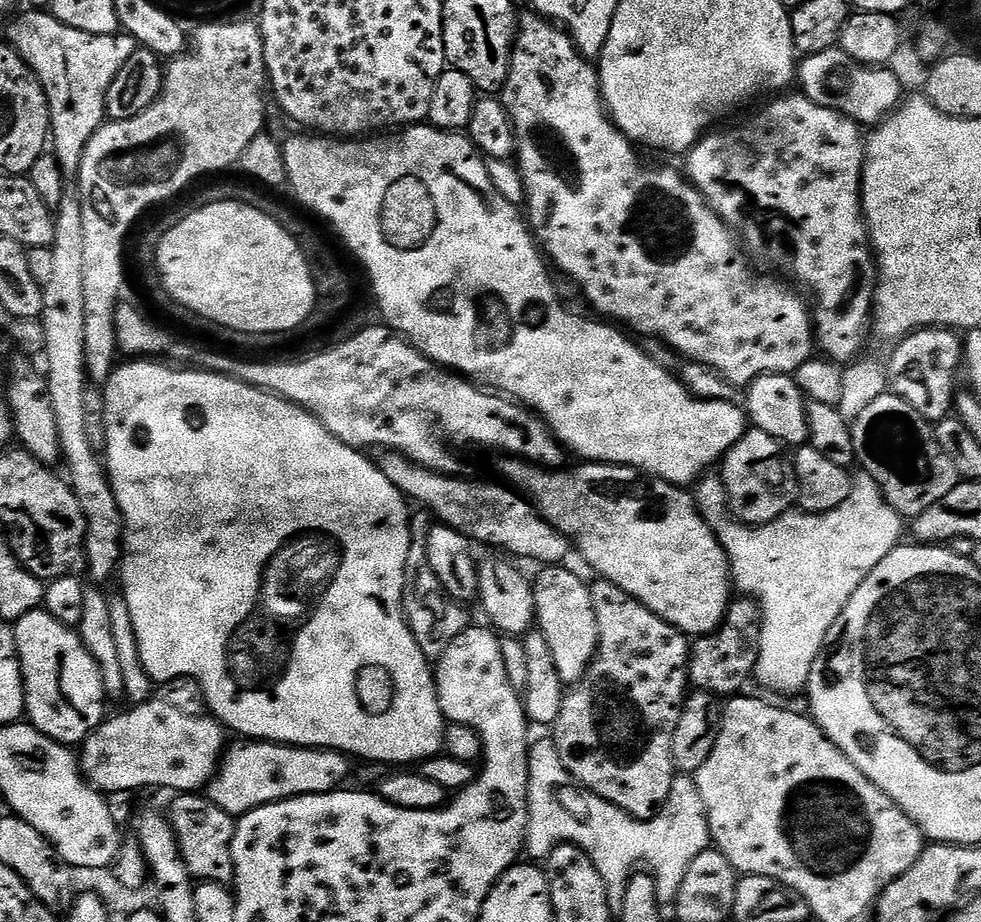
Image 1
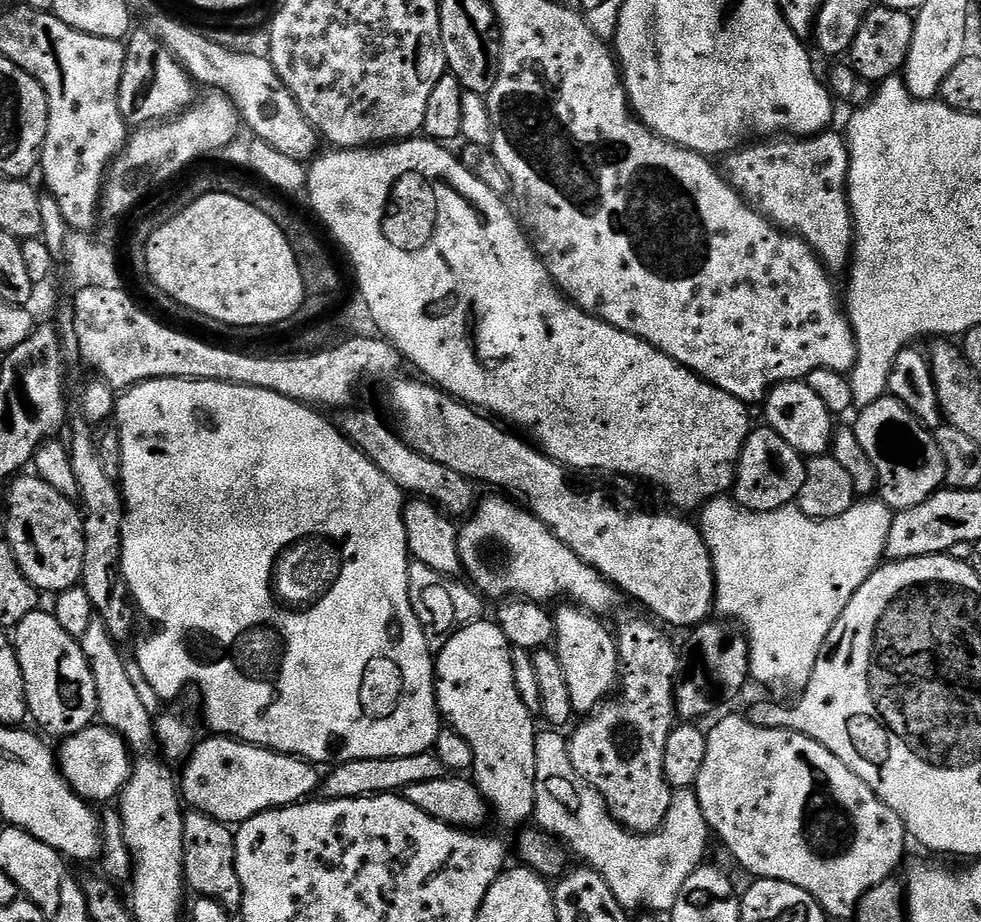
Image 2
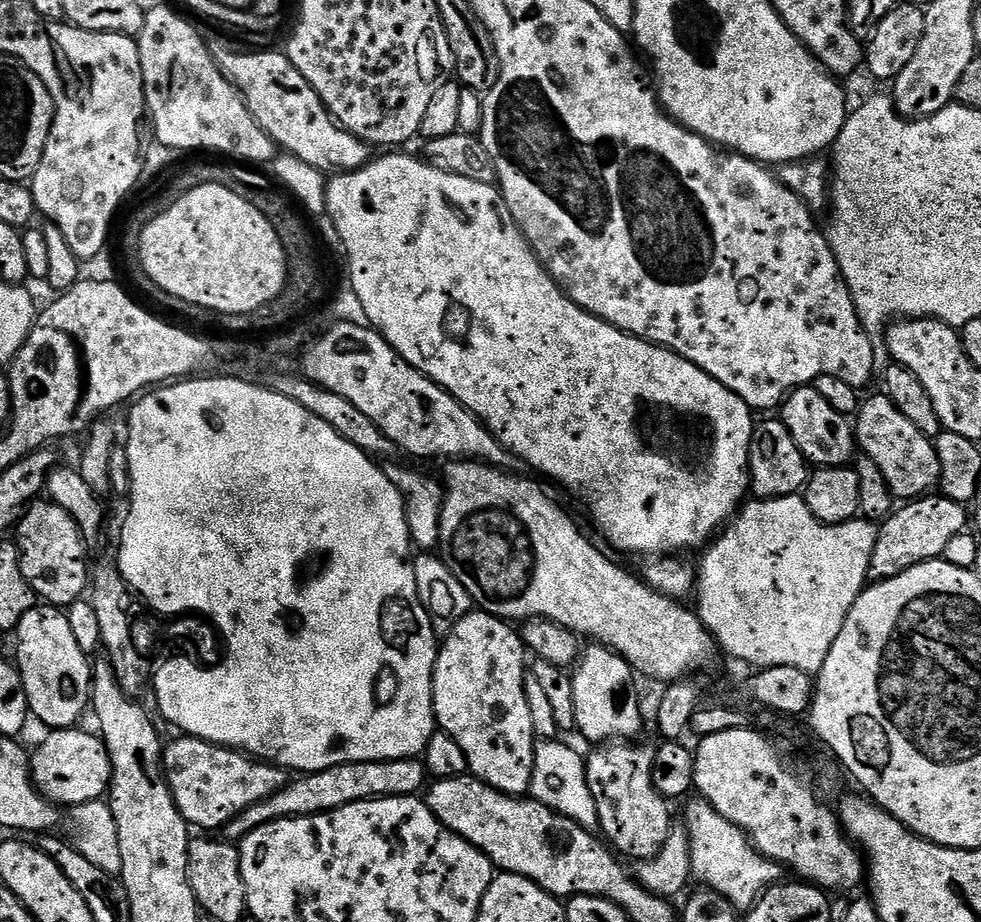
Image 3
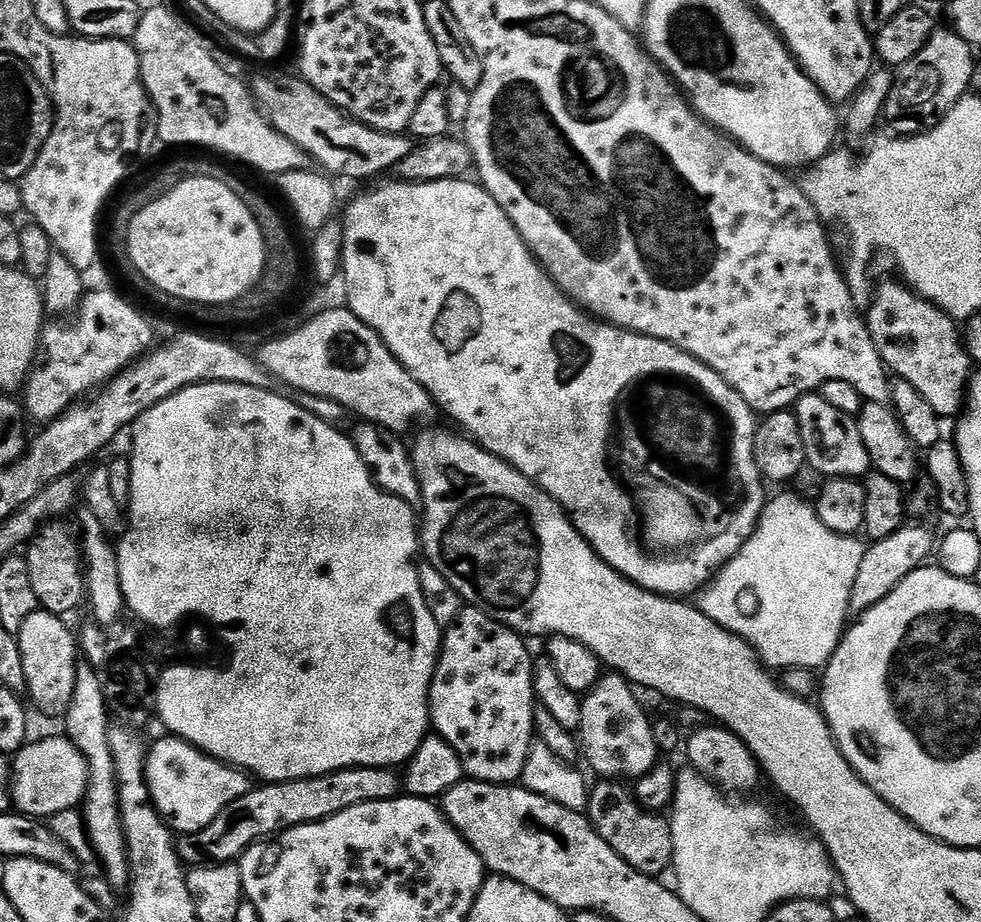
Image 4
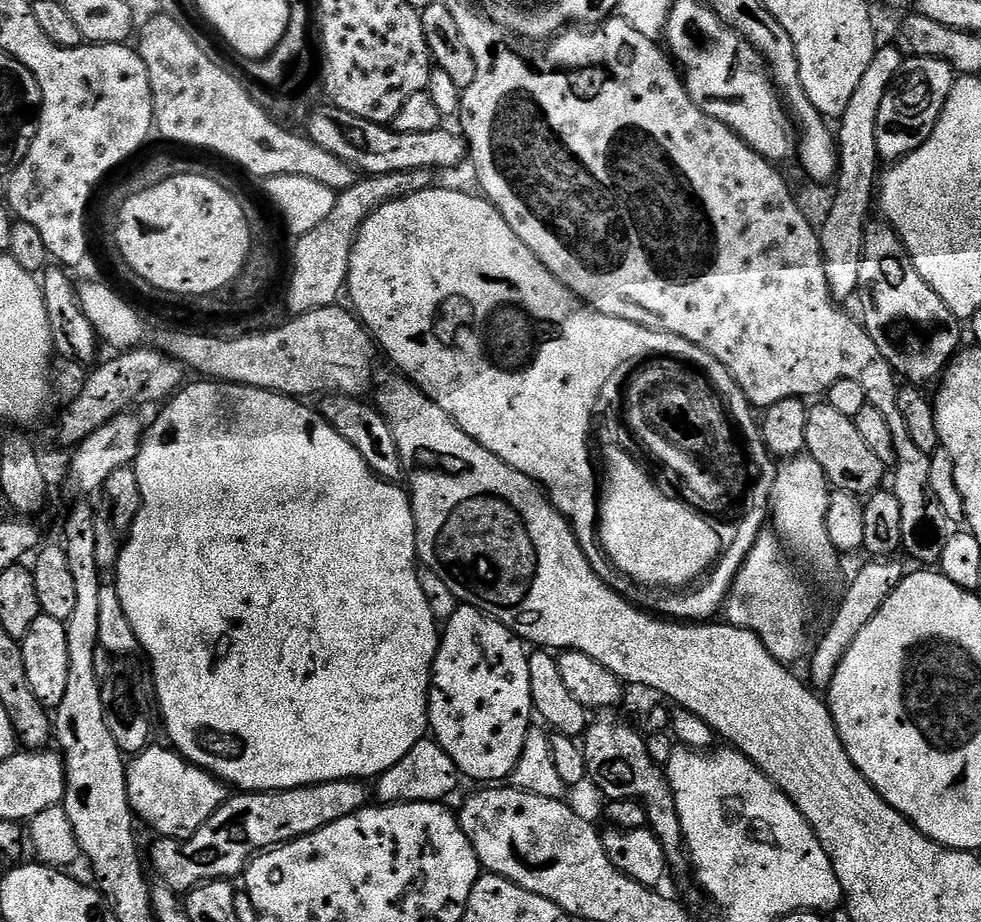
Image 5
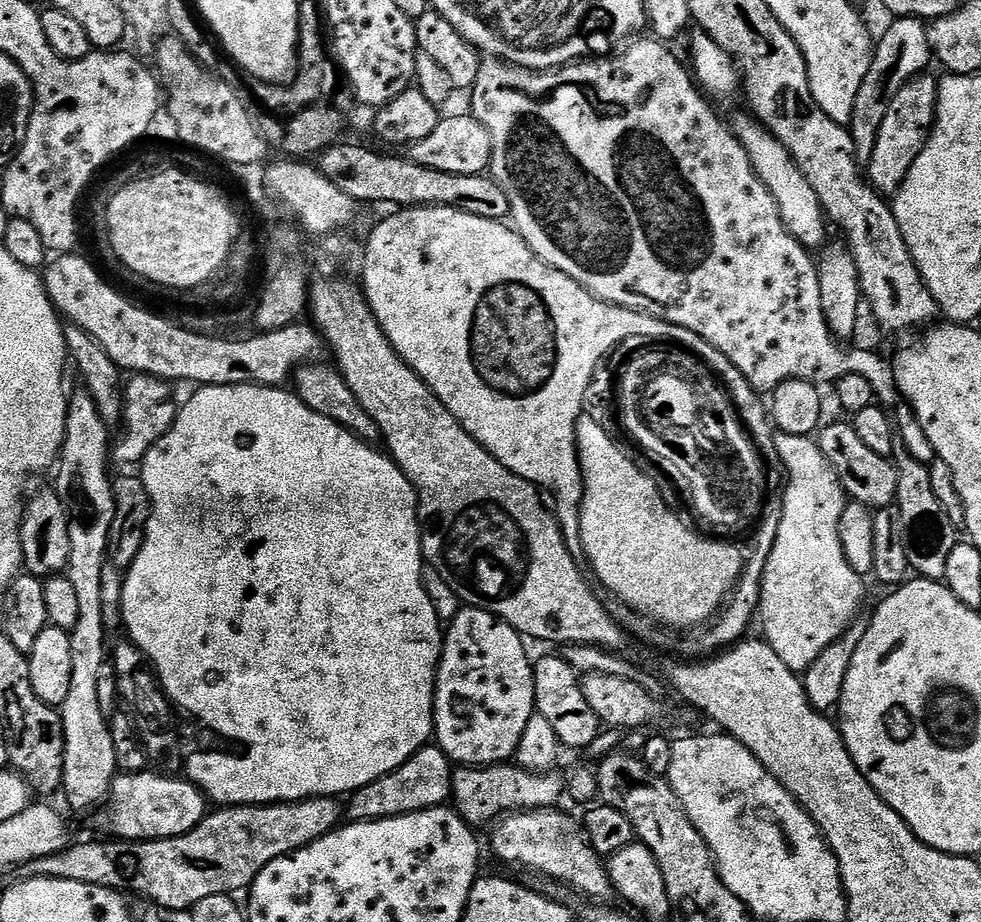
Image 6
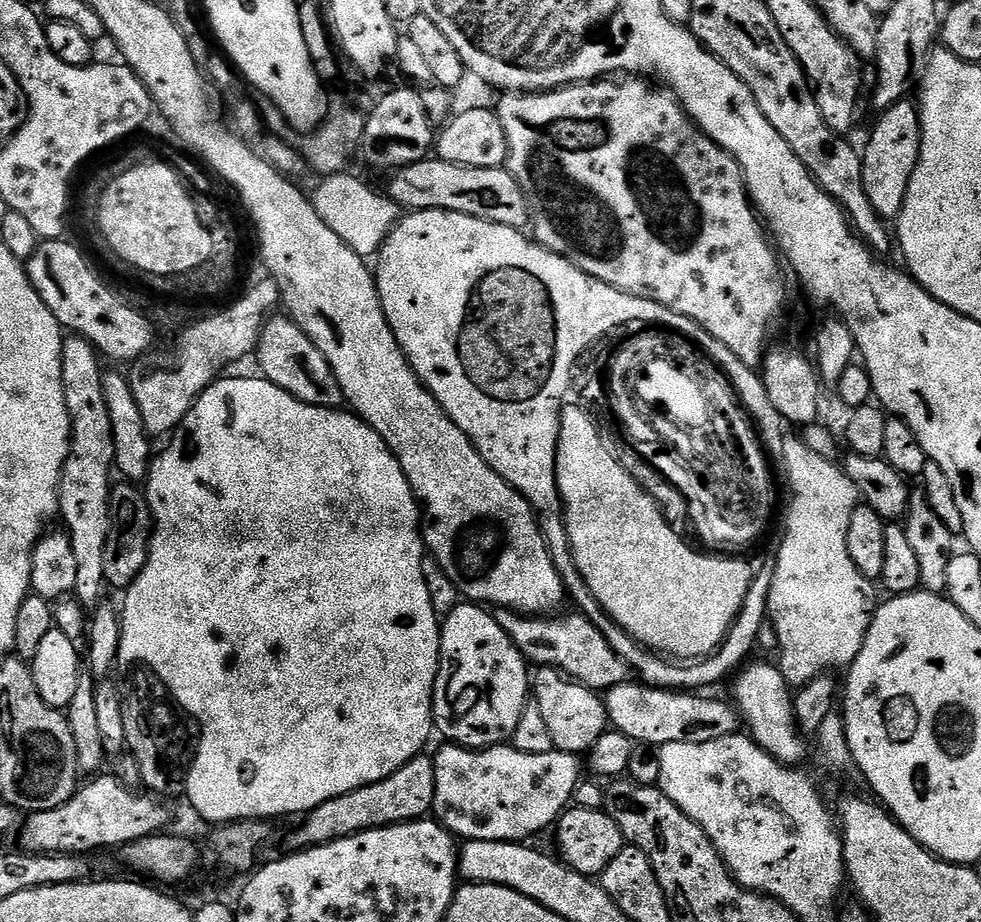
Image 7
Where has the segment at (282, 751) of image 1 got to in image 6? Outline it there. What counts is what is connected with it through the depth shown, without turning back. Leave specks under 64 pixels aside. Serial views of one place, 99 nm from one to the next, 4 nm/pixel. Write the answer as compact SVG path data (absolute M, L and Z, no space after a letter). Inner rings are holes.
M159 770L120 772L112 782L104 820L118 840L165 840L186 834L204 821L210 804L197 784ZM181 779L181 780L180 780Z

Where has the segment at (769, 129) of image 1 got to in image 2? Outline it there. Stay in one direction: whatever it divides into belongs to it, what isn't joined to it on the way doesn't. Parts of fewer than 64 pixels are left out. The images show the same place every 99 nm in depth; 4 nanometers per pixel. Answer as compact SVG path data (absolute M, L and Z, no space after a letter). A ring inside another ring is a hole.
M825 130L815 136L803 138L768 138L763 142L749 143L723 157L722 171L729 184L747 203L772 221L777 228L801 236L816 252L829 273L837 274L844 267L845 271L853 259L856 229L852 223L852 209L848 207L848 142L841 133L839 136L832 131Z

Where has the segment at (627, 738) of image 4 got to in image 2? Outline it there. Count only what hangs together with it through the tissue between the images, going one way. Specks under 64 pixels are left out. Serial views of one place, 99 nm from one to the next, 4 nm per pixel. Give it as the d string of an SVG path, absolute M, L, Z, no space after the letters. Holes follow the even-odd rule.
M567 606L555 613L554 651L562 662L566 686L570 686L573 713L591 714L617 691L620 678L620 652L616 648L613 629L603 624L599 615L579 606Z

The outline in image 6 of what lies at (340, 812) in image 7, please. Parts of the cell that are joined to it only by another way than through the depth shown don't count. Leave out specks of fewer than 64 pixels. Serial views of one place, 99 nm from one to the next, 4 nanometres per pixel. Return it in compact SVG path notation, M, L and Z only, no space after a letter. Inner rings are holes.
M438 746L419 748L405 764L372 784L351 793L346 804L349 821L385 820L391 816L412 818L415 812L428 812L439 804L448 804L452 795L453 761Z

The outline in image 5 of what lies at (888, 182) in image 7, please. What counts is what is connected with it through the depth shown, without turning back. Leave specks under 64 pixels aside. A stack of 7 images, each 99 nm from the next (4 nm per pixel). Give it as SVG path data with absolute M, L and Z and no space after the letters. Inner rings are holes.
M925 56L905 59L900 73L888 87L886 98L882 98L882 110L878 110L878 154L881 161L903 160L931 138L957 79L952 65L945 60Z

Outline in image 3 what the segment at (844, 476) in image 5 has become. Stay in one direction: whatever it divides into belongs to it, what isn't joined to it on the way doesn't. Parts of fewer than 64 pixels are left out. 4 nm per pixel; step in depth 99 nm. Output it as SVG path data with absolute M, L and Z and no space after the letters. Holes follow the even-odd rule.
M815 386L795 388L793 392L788 393L778 416L784 421L786 430L790 430L790 438L794 438L798 450L802 450L809 465L842 468L857 455L858 445L853 421L838 414L838 410L834 410L834 406L830 406L830 402L826 402L826 398L818 394Z

